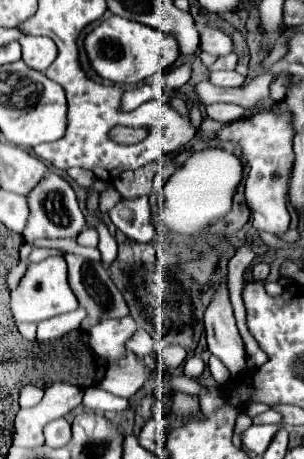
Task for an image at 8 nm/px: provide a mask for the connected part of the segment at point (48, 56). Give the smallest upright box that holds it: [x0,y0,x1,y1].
[19,36,57,72]

